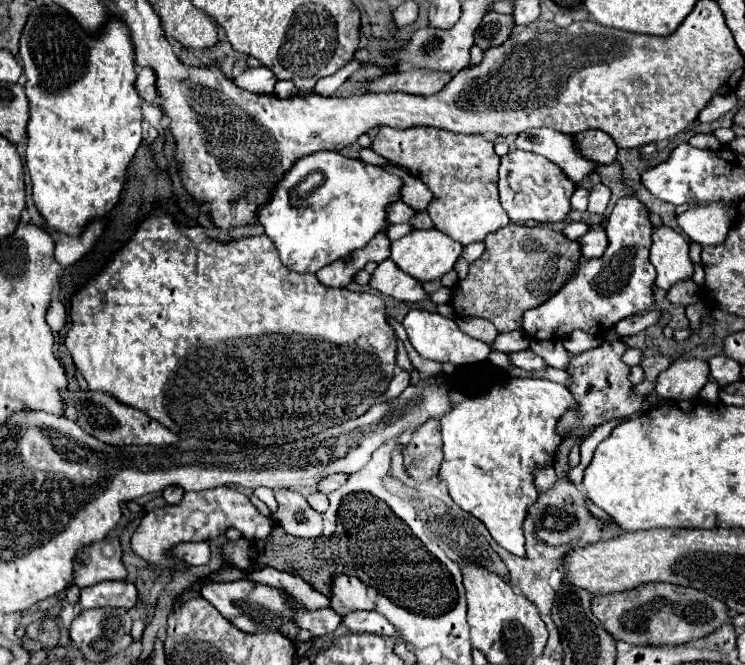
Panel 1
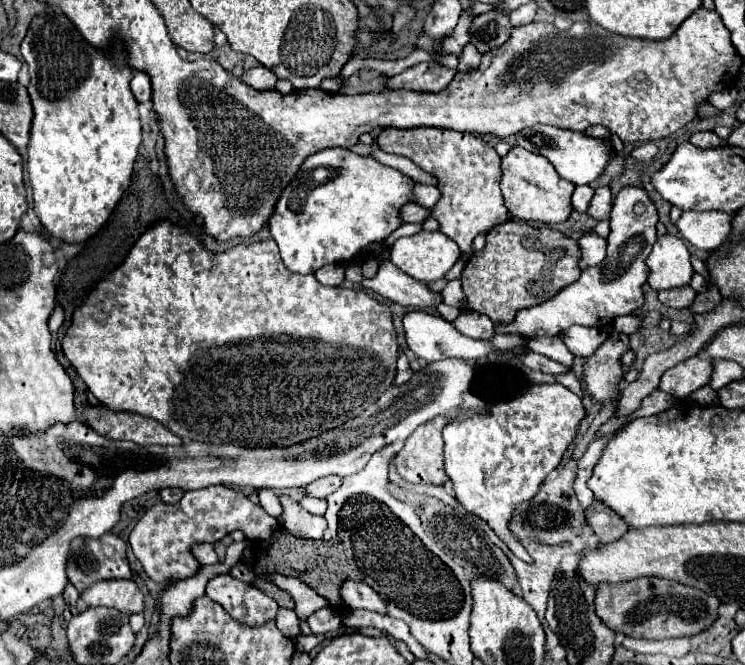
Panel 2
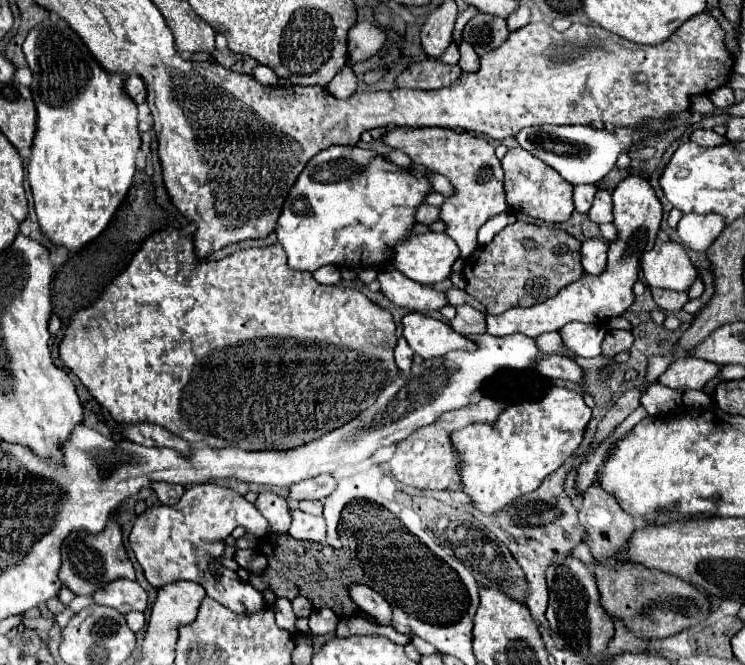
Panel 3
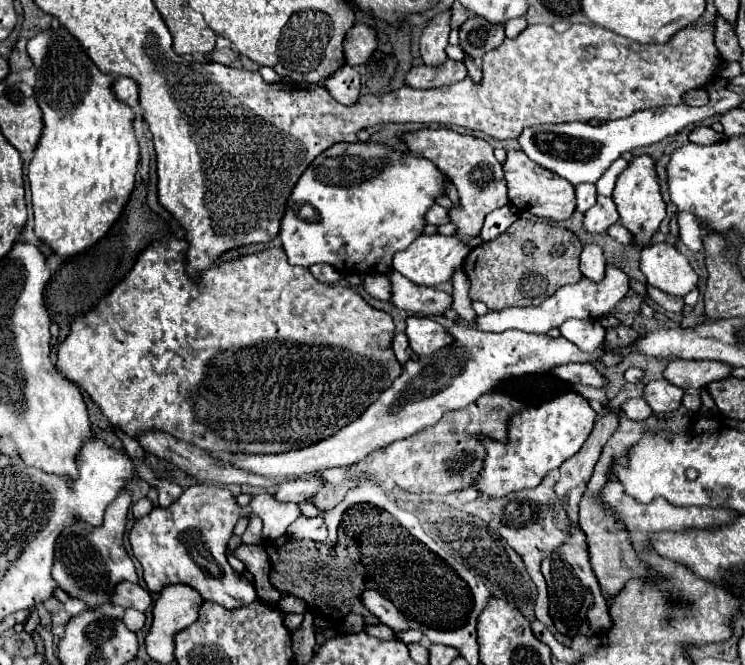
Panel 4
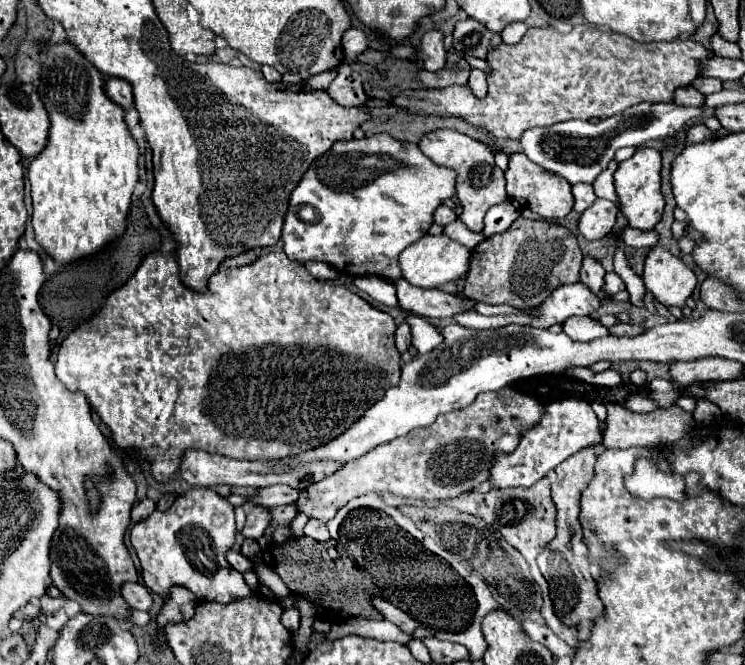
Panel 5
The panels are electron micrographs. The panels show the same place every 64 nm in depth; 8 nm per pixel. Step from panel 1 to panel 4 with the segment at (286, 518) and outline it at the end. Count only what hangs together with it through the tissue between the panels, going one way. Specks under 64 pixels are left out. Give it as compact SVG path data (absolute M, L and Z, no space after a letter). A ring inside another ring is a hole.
M298 516L298 520L294 524L290 524L288 528L288 536L296 538L296 540L304 540L310 538L314 542L324 542L328 532L326 532L326 524L322 520L322 516L316 518L306 518L306 516Z

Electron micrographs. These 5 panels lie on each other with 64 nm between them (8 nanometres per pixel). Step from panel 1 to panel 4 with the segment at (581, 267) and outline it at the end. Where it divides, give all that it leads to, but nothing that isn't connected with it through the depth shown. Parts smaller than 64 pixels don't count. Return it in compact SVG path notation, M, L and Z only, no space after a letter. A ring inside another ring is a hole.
M636 156L630 166L618 176L616 188L612 194L612 200L616 202L620 224L632 234L632 246L646 248L650 246L652 236L658 232L660 222L666 218L664 212L664 200L660 196L660 186L656 182L656 170L650 156ZM614 262L608 264L606 276L600 282L582 278L576 284L562 286L554 296L544 300L540 306L532 308L504 308L500 312L488 312L486 316L478 316L476 328L484 332L506 332L506 330L522 330L522 332L534 332L534 334L546 334L552 328L562 326L570 318L580 320L598 320L606 314L614 314L616 306L626 298L630 292L630 276L616 266Z

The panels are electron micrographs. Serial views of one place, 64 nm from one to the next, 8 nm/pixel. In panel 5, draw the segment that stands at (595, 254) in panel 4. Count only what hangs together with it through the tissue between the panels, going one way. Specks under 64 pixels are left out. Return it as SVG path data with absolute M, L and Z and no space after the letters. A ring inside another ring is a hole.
M584 256L584 260L582 260L582 270L580 270L582 282L586 282L586 284L590 286L590 290L594 290L594 292L600 294L600 296L604 296L604 294L602 294L604 274L606 274L606 270L602 268L602 264L600 264L596 258Z

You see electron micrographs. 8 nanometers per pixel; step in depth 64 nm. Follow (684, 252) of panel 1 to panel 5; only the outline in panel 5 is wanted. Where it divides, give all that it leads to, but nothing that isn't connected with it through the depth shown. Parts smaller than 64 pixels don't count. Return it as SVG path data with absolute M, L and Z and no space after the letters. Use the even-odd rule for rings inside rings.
M660 246L648 252L642 280L648 292L664 306L684 306L698 284L696 274L678 256Z

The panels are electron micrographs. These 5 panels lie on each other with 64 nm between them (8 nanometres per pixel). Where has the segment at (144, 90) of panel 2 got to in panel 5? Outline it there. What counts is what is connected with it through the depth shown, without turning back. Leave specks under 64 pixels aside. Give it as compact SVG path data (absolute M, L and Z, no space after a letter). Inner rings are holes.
M108 78L106 80L106 94L120 106L132 108L134 106L134 92L128 84L128 80L118 80L118 78Z

